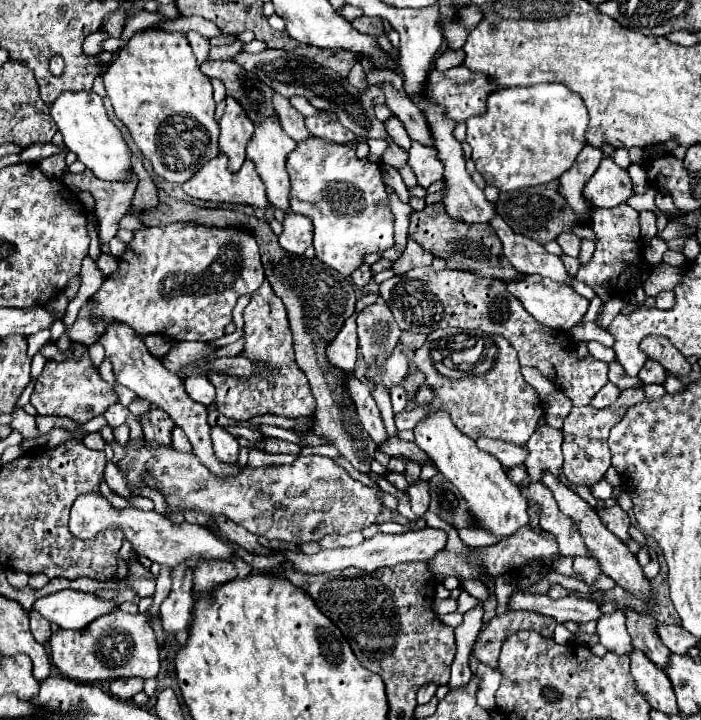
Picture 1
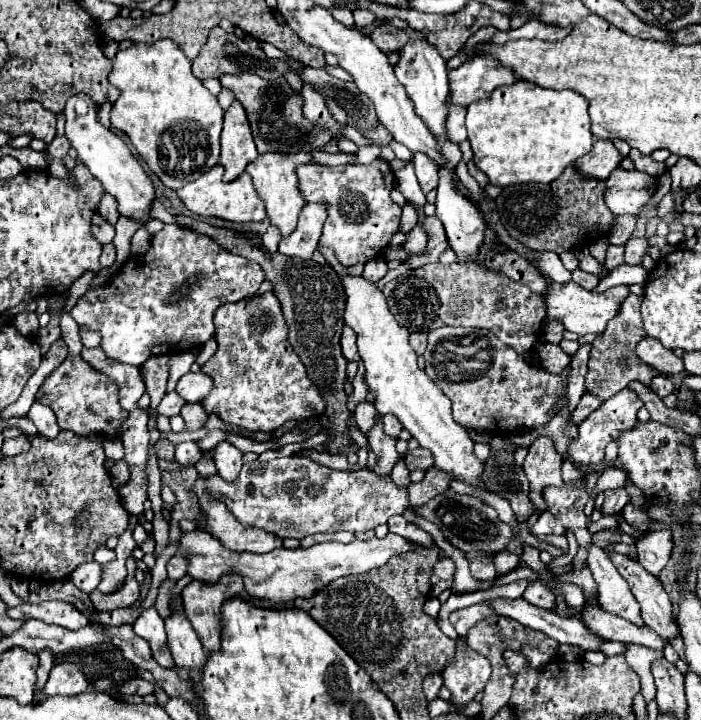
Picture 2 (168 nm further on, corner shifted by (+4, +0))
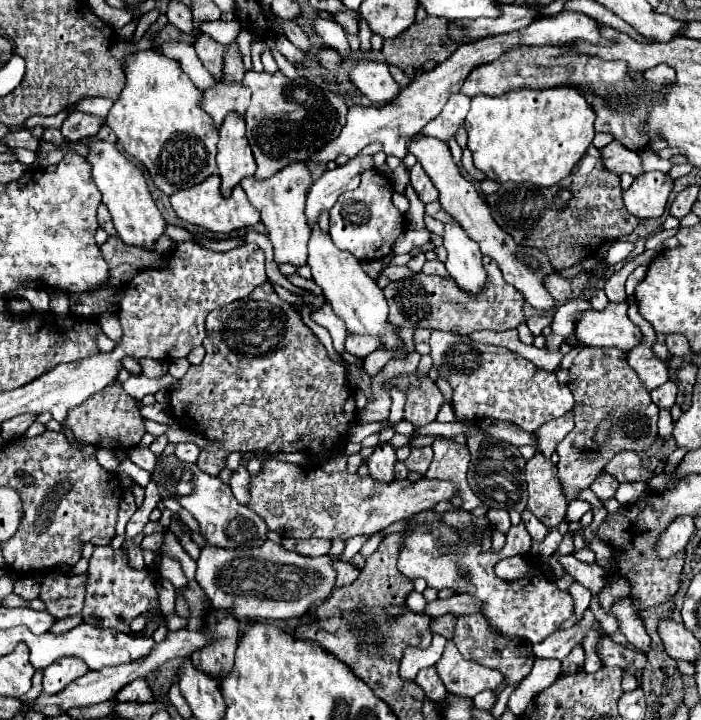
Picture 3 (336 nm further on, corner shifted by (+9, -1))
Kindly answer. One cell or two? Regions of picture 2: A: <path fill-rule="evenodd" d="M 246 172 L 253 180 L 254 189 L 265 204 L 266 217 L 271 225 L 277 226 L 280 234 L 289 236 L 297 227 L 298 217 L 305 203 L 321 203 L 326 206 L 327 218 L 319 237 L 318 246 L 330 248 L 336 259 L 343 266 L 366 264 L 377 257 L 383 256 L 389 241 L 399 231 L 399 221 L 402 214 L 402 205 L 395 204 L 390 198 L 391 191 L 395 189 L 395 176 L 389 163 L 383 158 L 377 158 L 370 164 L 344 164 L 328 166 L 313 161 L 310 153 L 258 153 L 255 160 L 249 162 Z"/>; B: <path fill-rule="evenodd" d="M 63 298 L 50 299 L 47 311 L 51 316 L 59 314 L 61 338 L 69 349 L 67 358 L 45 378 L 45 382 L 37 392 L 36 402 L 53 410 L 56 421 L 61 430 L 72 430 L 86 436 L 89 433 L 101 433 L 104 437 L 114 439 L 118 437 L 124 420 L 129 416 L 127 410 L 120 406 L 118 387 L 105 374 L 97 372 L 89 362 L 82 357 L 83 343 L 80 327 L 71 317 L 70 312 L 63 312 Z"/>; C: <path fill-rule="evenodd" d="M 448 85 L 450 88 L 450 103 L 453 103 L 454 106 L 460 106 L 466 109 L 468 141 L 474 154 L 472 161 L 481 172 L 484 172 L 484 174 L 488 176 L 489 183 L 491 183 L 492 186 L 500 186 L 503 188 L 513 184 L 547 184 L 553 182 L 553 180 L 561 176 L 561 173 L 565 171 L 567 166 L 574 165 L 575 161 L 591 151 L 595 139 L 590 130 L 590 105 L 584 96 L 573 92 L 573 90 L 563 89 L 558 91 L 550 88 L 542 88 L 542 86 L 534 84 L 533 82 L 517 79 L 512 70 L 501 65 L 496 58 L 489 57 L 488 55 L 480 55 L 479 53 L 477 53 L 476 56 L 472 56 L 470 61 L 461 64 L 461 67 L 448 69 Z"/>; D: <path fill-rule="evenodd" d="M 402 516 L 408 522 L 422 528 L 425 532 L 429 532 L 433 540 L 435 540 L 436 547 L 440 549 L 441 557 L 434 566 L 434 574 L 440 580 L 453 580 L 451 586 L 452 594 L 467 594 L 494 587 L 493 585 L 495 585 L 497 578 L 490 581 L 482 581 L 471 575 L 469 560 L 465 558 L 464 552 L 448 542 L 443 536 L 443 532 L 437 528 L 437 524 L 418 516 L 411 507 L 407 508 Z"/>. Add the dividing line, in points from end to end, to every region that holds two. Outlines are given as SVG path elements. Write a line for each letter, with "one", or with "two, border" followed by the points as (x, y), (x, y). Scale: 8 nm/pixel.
A: two, border (313, 161), (301, 163), (295, 169), (297, 189), (306, 202)
B: one
C: two, border (518, 80), (509, 84), (499, 85), (488, 97), (474, 101), (466, 109)
D: two, border (441, 556), (448, 556), (452, 560), (455, 567), (453, 579)

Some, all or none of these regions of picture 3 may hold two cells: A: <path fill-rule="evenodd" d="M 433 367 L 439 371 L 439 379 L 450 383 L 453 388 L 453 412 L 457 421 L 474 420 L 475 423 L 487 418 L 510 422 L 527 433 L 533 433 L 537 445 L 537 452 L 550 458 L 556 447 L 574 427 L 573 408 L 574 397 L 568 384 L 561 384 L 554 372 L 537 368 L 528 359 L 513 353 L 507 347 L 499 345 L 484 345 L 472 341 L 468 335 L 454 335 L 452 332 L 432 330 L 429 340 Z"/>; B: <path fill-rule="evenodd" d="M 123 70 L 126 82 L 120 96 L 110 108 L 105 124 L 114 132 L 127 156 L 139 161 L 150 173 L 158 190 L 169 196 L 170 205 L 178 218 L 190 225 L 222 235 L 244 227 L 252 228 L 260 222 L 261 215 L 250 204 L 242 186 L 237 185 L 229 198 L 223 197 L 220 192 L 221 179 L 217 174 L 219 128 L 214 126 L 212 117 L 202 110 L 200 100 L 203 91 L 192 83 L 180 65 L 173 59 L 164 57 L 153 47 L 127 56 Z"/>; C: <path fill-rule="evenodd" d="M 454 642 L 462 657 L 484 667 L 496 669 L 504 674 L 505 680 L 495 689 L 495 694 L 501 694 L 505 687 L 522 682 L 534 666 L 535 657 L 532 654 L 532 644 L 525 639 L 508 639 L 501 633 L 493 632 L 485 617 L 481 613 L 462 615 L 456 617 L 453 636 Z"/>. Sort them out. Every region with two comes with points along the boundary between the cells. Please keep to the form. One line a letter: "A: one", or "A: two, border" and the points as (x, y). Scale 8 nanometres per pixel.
A: two, border (572, 411), (570, 410), (557, 418), (544, 422), (532, 432)
B: two, border (216, 174), (211, 174), (198, 184), (193, 184), (168, 195)
C: one

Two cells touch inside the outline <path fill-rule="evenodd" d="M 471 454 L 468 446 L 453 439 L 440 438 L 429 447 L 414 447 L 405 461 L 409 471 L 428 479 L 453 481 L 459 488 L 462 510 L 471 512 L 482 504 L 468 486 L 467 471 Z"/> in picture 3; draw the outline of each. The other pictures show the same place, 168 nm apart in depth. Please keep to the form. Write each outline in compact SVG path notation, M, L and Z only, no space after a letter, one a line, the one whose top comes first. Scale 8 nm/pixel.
M440 438L432 443L433 458L425 475L428 479L453 481L459 488L462 510L471 512L482 504L468 486L467 471L471 460L468 446L453 439Z
M432 446L429 447L414 447L408 459L405 461L406 468L409 471L415 471L420 475L425 476L433 458Z

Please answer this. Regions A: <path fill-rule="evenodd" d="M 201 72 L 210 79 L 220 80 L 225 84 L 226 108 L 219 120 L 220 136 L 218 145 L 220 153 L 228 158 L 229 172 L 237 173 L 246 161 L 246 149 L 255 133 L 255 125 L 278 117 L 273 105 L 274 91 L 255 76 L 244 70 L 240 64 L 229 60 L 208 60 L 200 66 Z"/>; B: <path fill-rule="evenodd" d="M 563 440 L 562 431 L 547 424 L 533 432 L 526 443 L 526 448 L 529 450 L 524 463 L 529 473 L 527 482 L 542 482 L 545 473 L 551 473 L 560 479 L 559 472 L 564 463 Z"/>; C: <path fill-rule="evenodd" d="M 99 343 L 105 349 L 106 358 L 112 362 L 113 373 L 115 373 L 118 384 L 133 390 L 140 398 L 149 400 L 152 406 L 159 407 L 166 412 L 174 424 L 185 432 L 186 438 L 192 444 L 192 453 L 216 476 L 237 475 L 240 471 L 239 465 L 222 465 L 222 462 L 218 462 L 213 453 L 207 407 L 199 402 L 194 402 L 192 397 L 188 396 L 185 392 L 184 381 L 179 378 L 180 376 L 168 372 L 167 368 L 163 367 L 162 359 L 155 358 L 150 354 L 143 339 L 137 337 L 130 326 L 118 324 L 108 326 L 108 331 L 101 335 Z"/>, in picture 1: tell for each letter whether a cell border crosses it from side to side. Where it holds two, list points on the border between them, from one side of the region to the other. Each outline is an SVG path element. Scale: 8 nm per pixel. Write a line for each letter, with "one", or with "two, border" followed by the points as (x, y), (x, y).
A: two, border (226, 97), (230, 96), (235, 99), (254, 125)
B: one
C: one

